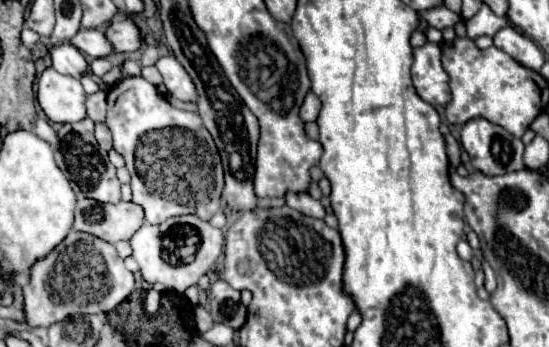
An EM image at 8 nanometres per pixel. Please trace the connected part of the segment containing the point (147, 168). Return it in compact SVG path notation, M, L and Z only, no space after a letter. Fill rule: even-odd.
M143 76L123 78L107 94L107 126L113 134L113 148L125 158L131 174L133 202L143 206L145 218L151 224L161 224L173 216L195 214L201 220L209 220L221 208L223 192L223 166L217 146L203 126L199 114L173 108L159 90Z

